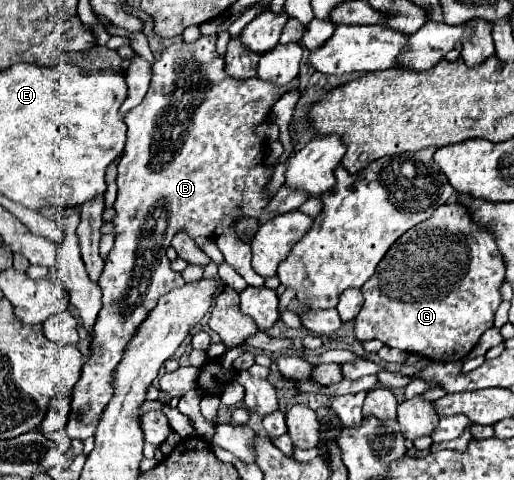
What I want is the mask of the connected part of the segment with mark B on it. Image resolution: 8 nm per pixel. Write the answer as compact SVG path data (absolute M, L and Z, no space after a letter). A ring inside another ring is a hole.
M204 35L192 45L178 41L164 49L162 57L152 67L154 75L144 101L140 107L134 107L134 111L130 111L130 115L124 119L128 125L128 139L116 179L118 197L114 203L116 215L112 219L114 247L108 253L104 271L98 279L98 285L102 287L102 311L92 327L92 355L82 367L82 377L72 391L70 417L66 425L70 439L84 441L94 435L98 421L114 395L114 369L122 361L122 355L136 329L158 305L158 299L164 293L186 285L182 275L170 269L170 259L166 259L166 249L170 247L172 235L184 229L192 237L218 237L240 217L256 217L260 225L274 217L262 211L262 207L266 207L266 201L270 201L270 195L264 195L264 187L270 181L272 171L264 163L266 143L254 135L252 127L262 123L276 99L296 87L298 81L286 89L278 89L270 87L262 79L248 79L242 83L230 79L222 73L224 59L220 59L216 53L216 39L218 35ZM190 63L194 65L194 71L186 69Z

